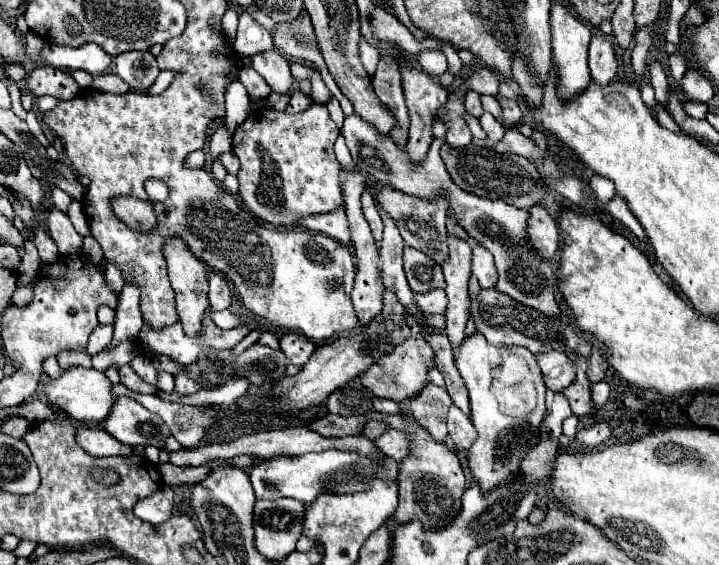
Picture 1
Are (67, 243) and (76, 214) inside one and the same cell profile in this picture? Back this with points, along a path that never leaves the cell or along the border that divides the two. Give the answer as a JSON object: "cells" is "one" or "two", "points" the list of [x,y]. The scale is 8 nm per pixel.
{"cells":"two","points":[[67,214],[68,218],[70,218],[70,220],[72,221],[72,224],[74,225],[76,232],[78,232],[78,234],[81,234],[83,237]]}

